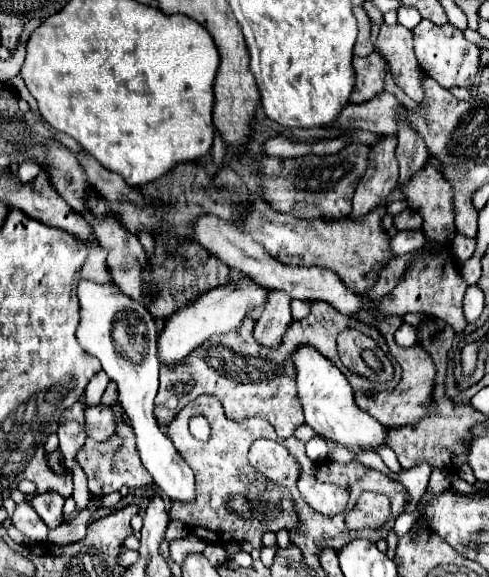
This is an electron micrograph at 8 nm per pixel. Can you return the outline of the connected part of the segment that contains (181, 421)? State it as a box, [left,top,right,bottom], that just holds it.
[167,395,299,549]

